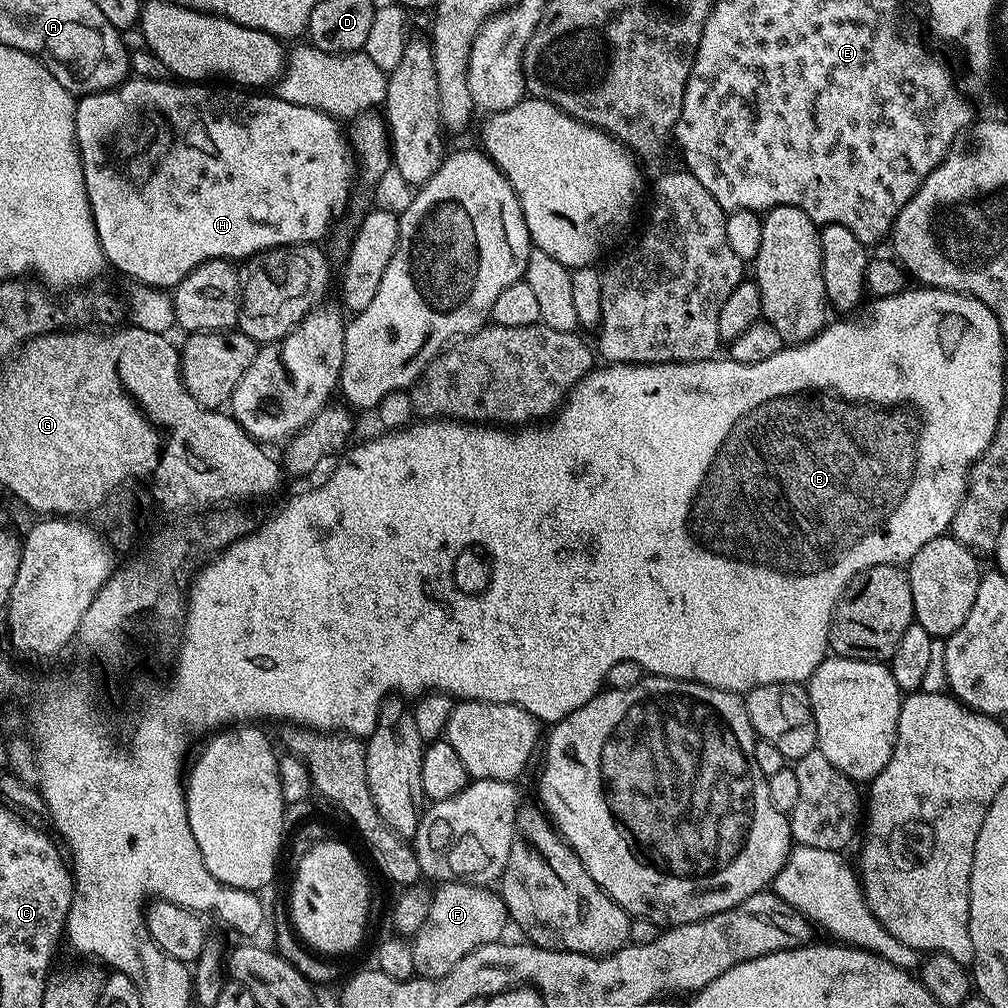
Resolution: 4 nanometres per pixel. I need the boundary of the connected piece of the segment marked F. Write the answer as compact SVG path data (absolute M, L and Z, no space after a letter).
M451 882L440 889L428 904L428 916L411 941L414 966L421 977L439 980L470 950L501 939L504 927L509 927L510 917L504 900L495 891L484 886Z

